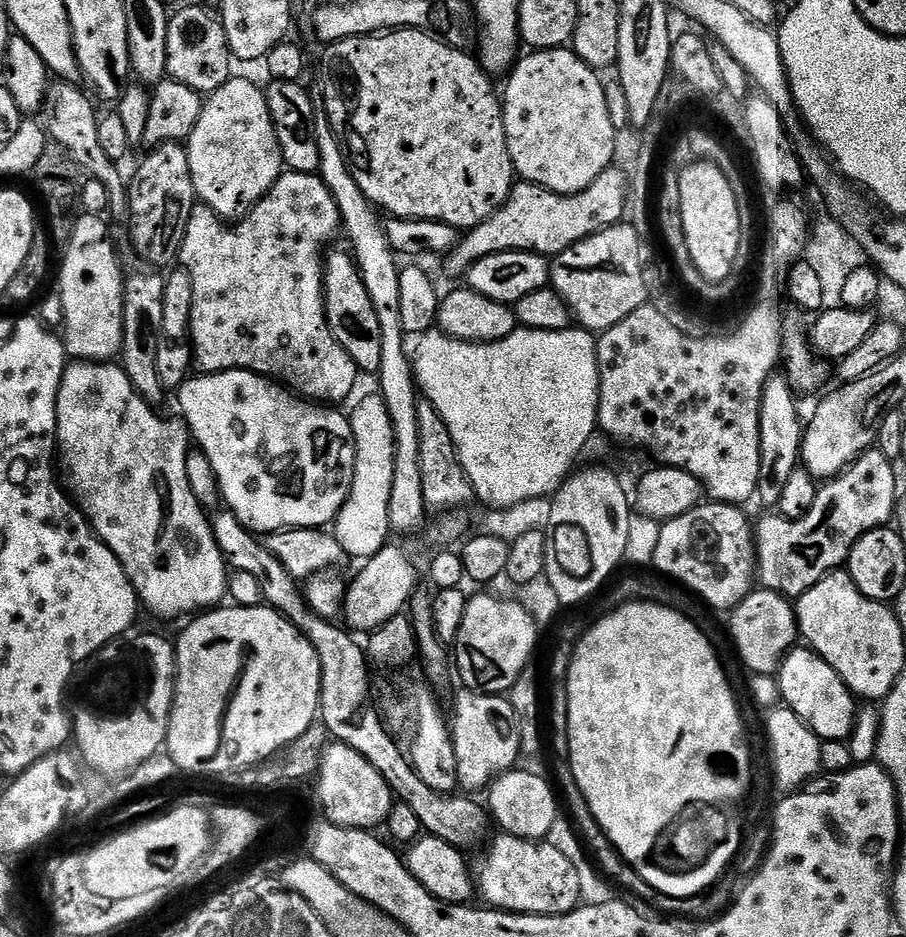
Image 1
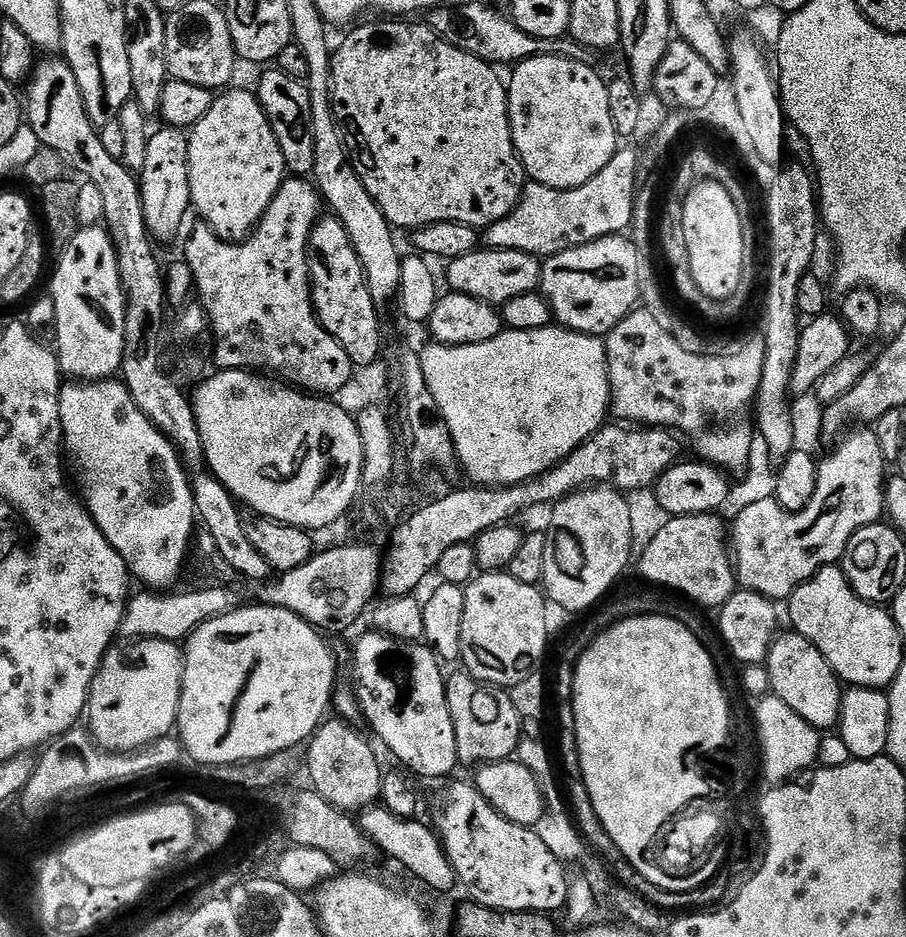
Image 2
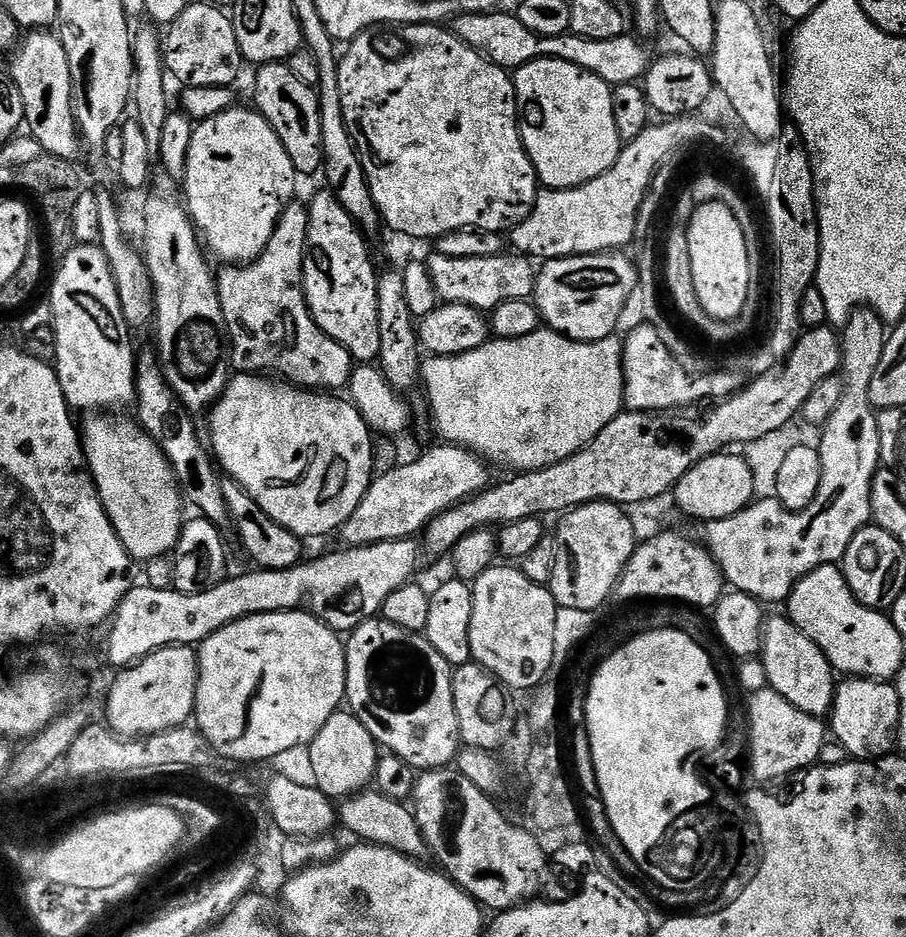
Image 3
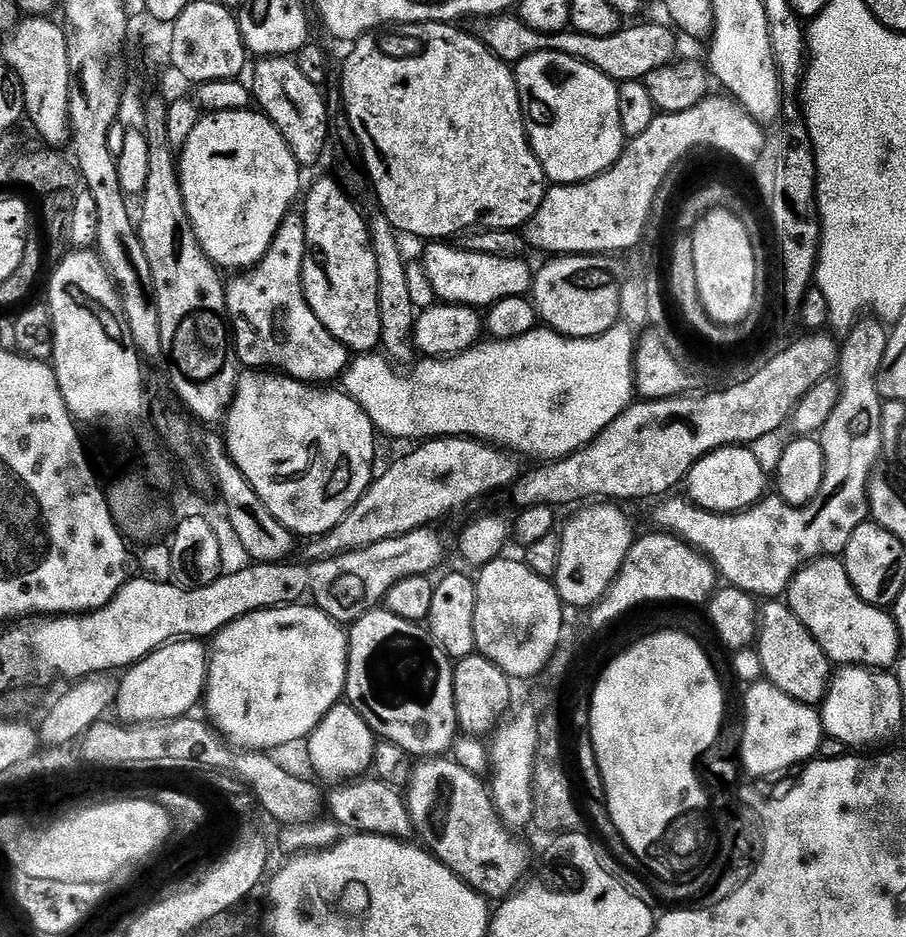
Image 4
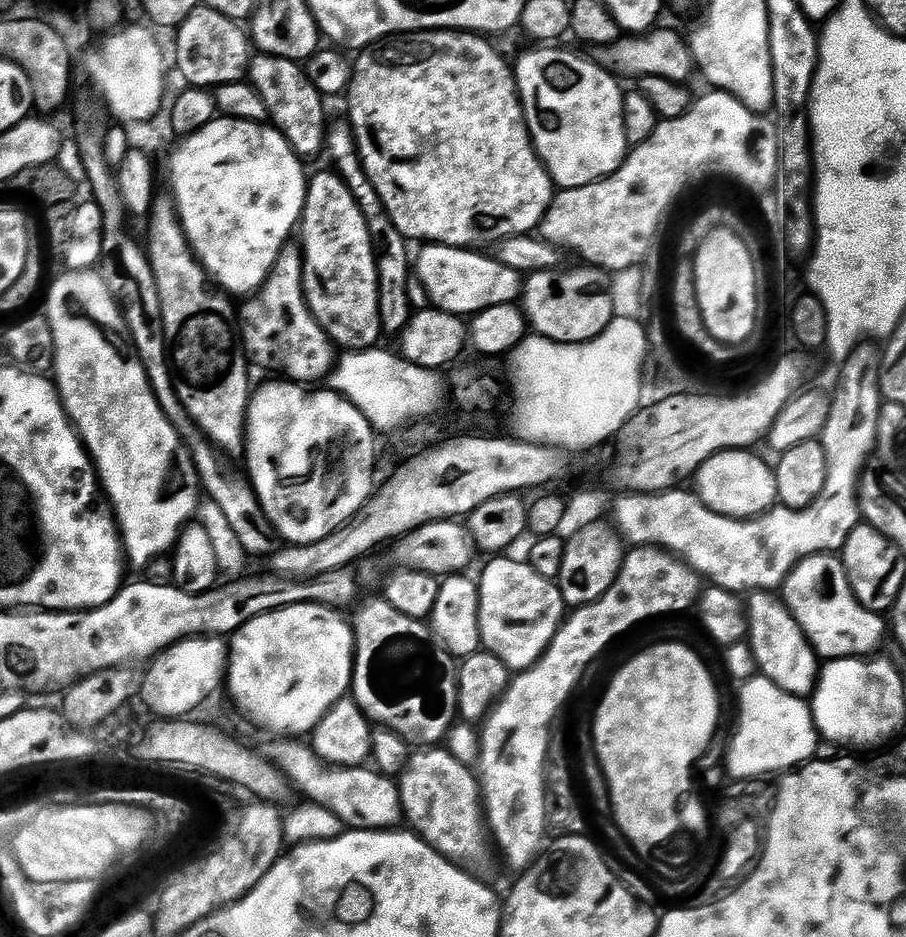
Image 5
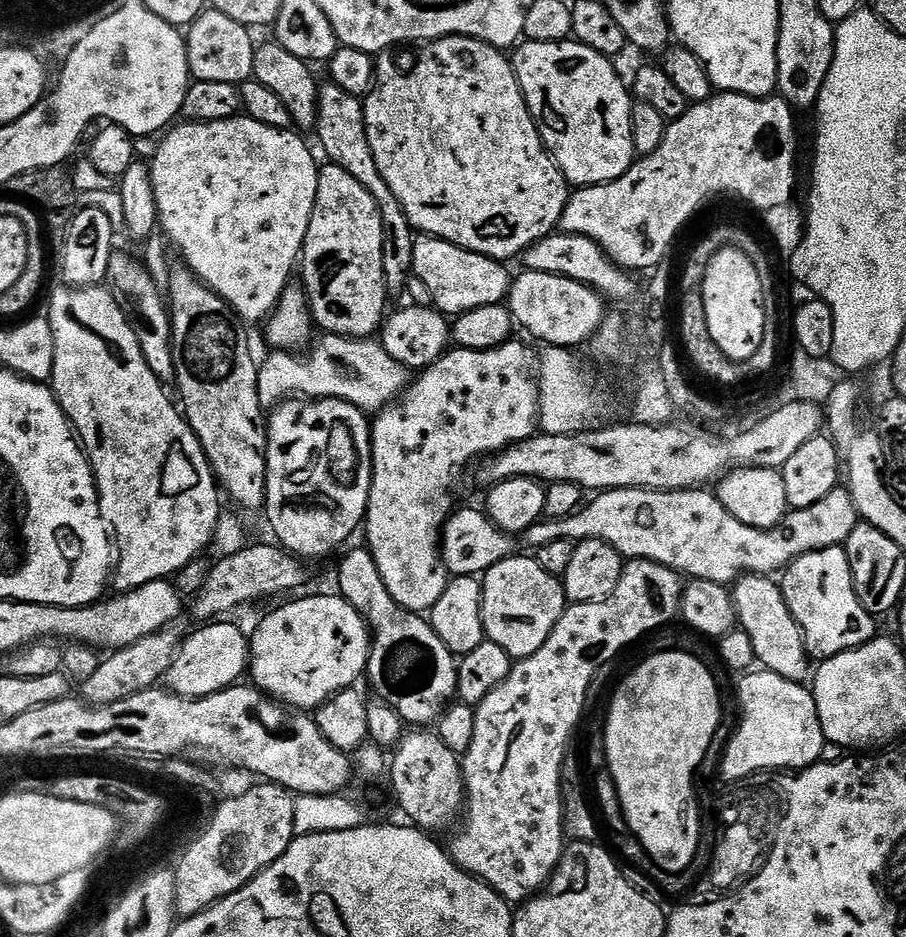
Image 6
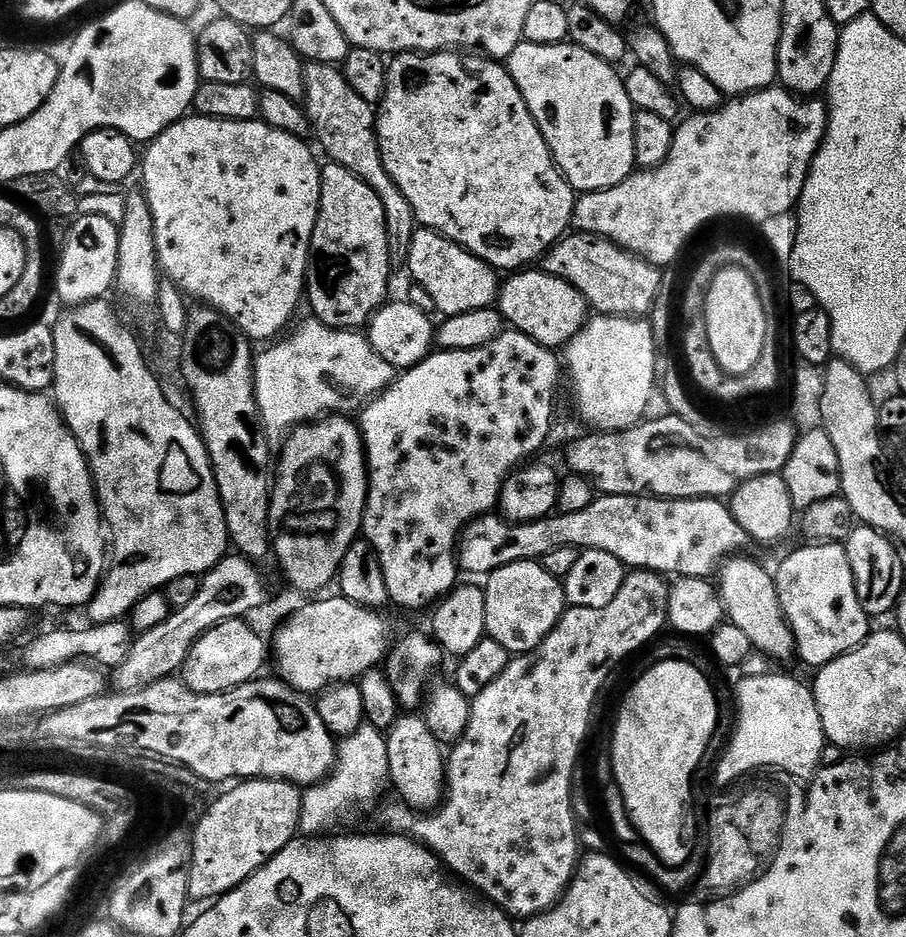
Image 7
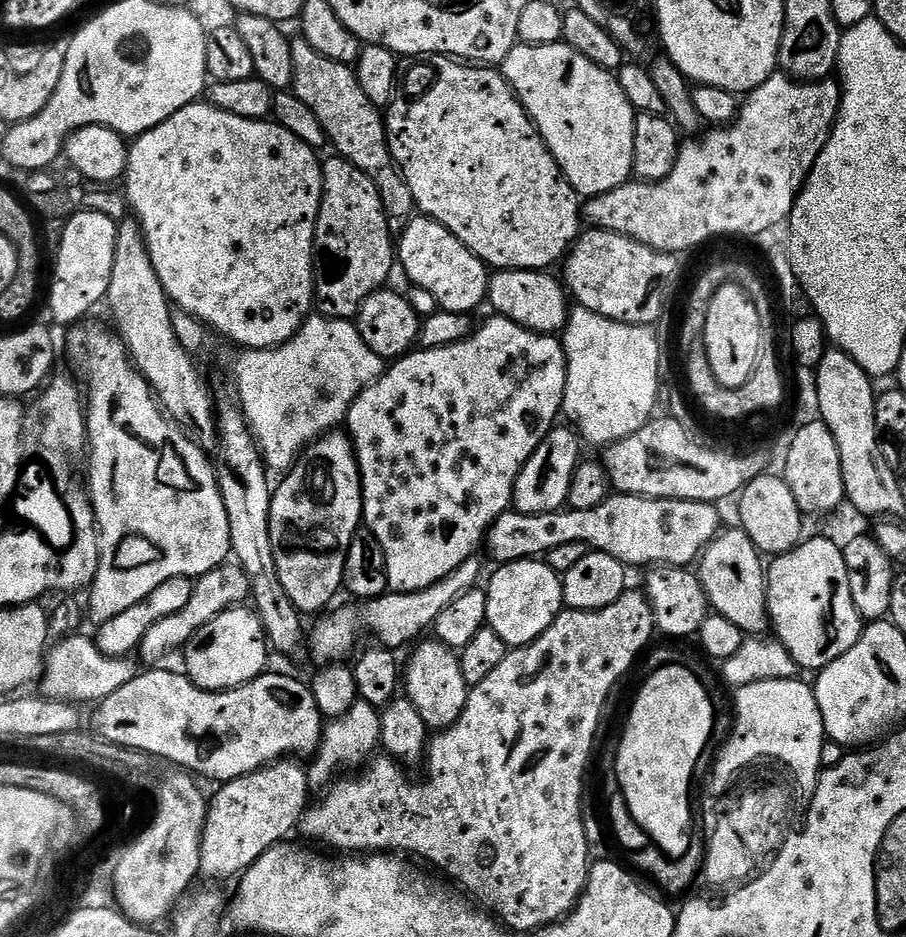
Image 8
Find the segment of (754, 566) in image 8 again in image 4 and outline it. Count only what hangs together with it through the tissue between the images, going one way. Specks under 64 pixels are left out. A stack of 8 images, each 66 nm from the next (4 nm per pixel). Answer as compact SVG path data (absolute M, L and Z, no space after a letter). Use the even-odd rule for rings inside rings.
M768 602L758 612L758 651L767 683L803 704L819 705L830 683L830 661L806 626L784 602Z

